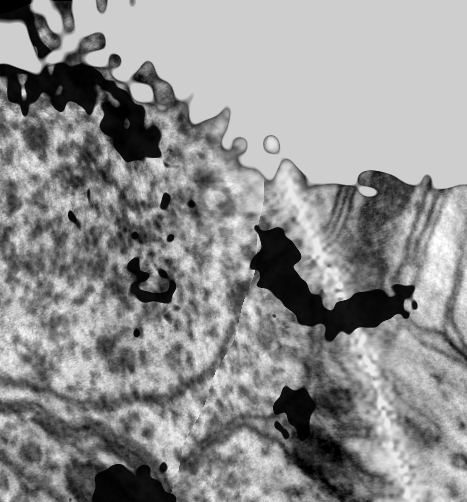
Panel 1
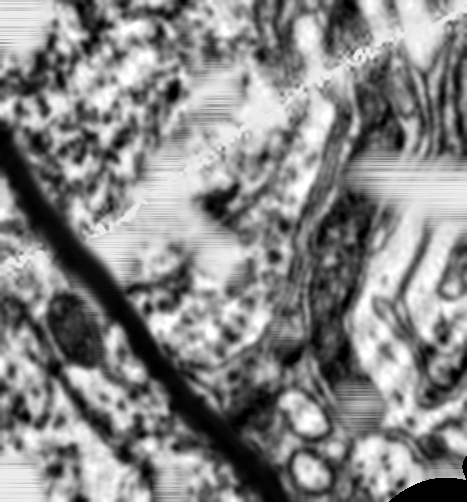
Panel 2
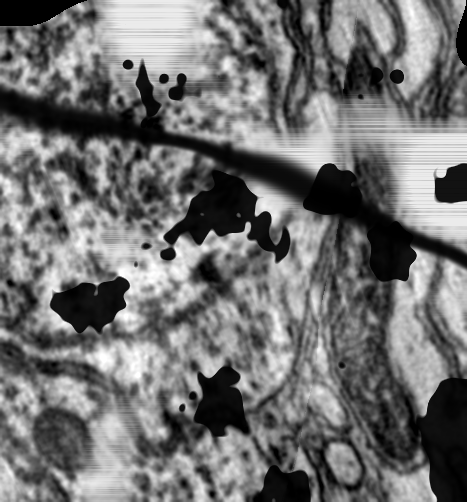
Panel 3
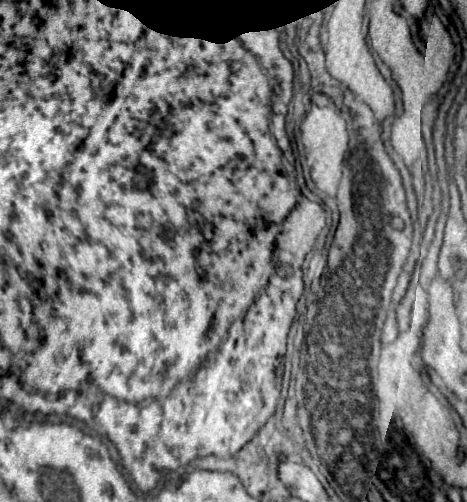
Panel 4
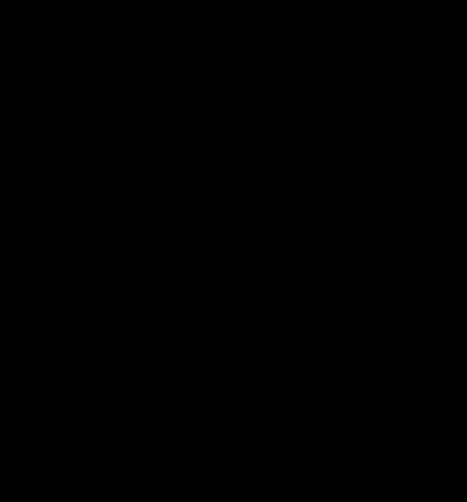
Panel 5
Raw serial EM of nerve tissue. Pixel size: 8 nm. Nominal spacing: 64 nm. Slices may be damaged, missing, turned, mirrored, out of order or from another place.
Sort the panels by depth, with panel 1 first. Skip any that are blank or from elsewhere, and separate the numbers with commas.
1, 2, 3, 4

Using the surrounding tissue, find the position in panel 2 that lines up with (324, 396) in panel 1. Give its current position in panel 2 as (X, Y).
(280, 347)

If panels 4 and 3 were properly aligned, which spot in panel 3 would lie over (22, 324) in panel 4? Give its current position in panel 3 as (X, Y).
(16, 267)

